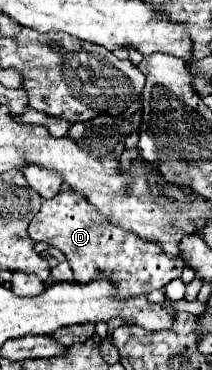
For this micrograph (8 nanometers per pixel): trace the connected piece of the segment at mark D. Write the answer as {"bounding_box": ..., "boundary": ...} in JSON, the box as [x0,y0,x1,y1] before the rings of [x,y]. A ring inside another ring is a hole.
{"bounding_box":[27,192,185,300],"boundary":[[[61,192],[55,198],[45,200],[27,230],[31,240],[41,240],[65,254],[75,282],[87,284],[99,276],[105,276],[111,280],[115,298],[119,300],[165,288],[173,278],[179,278],[185,268],[181,258],[167,256],[157,244],[149,244],[137,234],[105,222],[77,192]]]}

